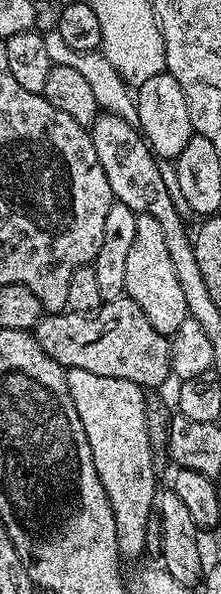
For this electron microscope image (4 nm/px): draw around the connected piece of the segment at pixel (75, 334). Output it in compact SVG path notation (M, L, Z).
M127 295L120 296L117 300L106 300L102 303L100 308L93 312L54 312L52 314L42 315L41 320L37 323L37 327L32 329L33 336L39 342L39 346L51 358L55 358L55 362L59 362L61 367L68 370L70 368L78 368L79 370L87 370L91 374L100 374L103 378L127 378L127 382L135 382L140 384L146 390L157 388L165 379L170 379L171 376L171 350L169 345L171 343L170 337L164 336L155 330L155 326L151 326L151 322L147 322L147 314L143 314L143 310L139 310L139 306L135 306L135 302Z

